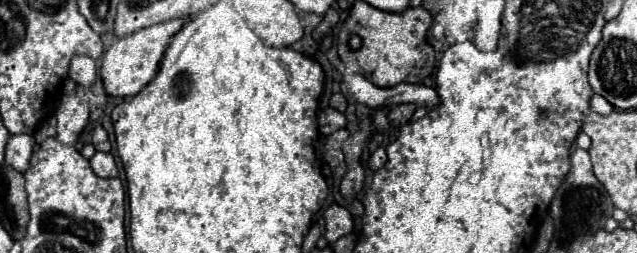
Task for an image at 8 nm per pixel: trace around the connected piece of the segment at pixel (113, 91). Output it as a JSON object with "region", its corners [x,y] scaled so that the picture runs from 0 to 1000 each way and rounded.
{"region":[[[262,83],[262,91],[250,91],[231,115],[221,115],[209,138],[196,138],[196,146],[184,146],[171,202],[165,202],[162,241],[155,257],[155,304],[162,328],[162,360],[171,383],[209,383],[221,360],[221,344],[240,304],[246,249],[253,233],[253,209],[265,162],[265,146],[284,107],[284,83]]]}

